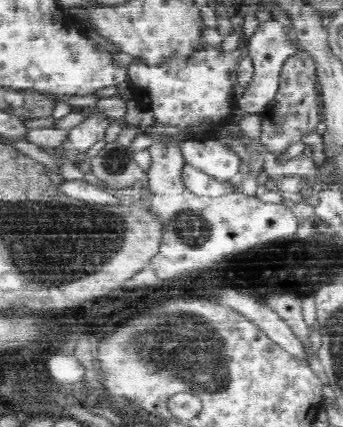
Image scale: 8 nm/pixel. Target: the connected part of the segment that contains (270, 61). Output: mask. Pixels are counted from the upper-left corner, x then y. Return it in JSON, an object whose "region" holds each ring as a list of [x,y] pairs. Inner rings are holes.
{"region":[[[275,19],[258,22],[257,29],[248,41],[247,55],[251,58],[254,74],[244,94],[237,99],[238,107],[247,113],[261,113],[278,92],[280,71],[288,57],[299,51],[288,29]]]}

